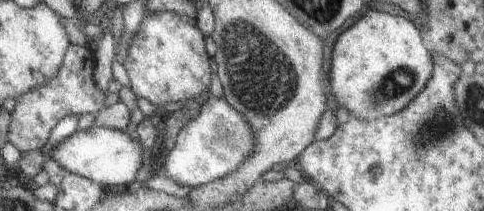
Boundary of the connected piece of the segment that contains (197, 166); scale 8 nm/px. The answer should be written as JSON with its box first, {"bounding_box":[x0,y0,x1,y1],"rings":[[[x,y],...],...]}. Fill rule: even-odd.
{"bounding_box":[158,96,253,188],"rings":[[[211,96],[201,106],[200,114],[188,121],[178,133],[174,148],[163,157],[158,173],[172,178],[187,188],[206,185],[224,178],[243,165],[243,160],[253,151],[253,134],[248,121],[232,108],[223,96]]]}

